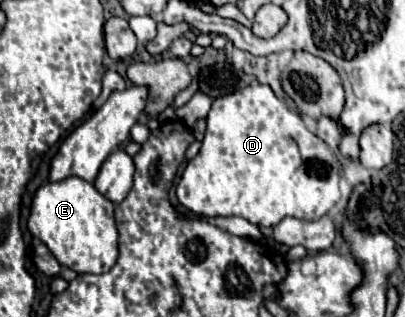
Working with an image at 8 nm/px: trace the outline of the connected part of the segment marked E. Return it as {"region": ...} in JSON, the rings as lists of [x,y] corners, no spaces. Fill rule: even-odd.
{"region":[[[68,177],[64,181],[42,185],[32,201],[32,213],[28,219],[28,231],[38,237],[60,265],[70,267],[76,273],[106,273],[118,259],[118,231],[114,225],[114,203],[102,197],[92,183],[80,177]]]}

